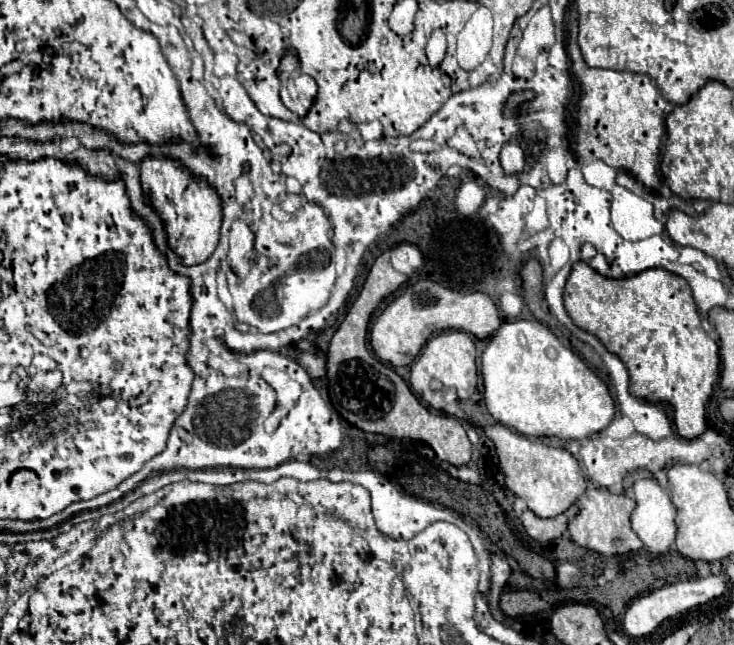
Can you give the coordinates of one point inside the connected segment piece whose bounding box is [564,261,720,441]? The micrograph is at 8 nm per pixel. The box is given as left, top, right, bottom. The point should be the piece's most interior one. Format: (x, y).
(650, 321)

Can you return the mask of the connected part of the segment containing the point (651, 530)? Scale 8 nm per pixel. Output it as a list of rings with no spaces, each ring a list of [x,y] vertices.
[[[654,477],[636,481],[630,495],[636,501],[632,513],[634,533],[652,553],[666,553],[676,535],[676,511],[672,511],[670,495]]]

